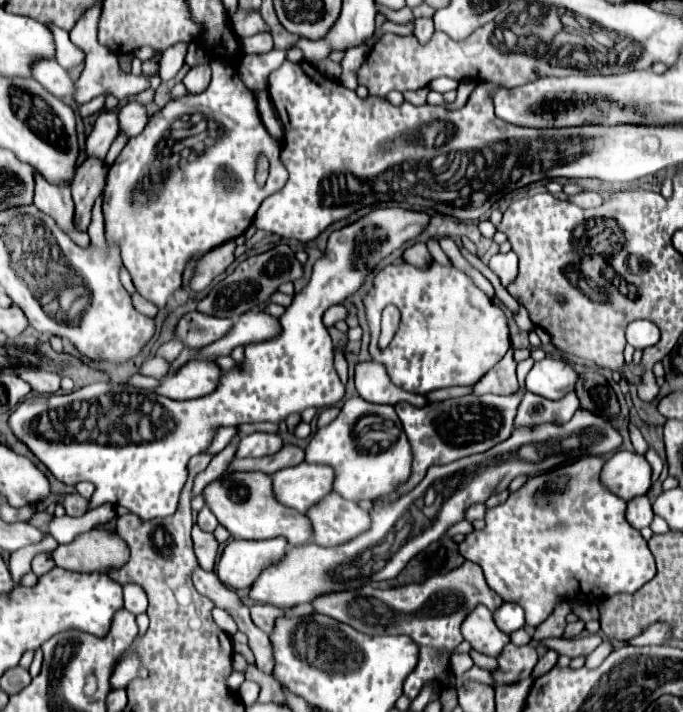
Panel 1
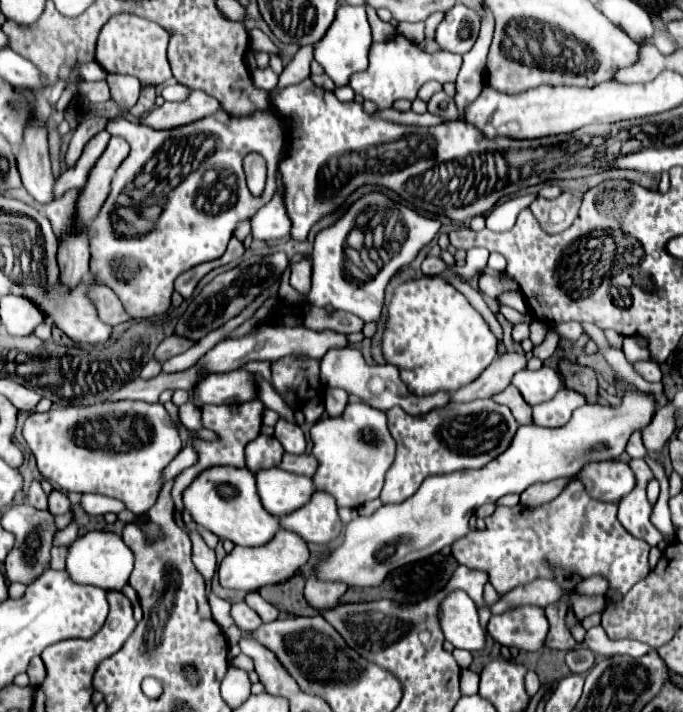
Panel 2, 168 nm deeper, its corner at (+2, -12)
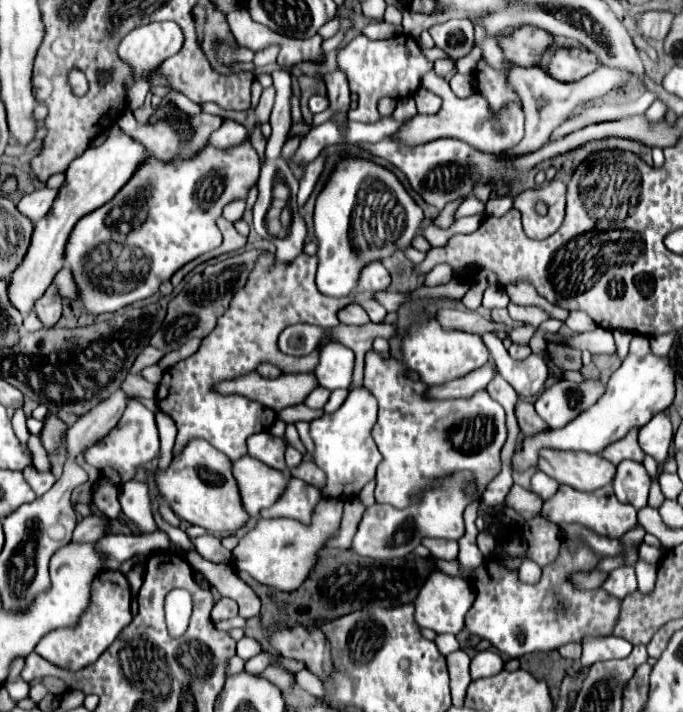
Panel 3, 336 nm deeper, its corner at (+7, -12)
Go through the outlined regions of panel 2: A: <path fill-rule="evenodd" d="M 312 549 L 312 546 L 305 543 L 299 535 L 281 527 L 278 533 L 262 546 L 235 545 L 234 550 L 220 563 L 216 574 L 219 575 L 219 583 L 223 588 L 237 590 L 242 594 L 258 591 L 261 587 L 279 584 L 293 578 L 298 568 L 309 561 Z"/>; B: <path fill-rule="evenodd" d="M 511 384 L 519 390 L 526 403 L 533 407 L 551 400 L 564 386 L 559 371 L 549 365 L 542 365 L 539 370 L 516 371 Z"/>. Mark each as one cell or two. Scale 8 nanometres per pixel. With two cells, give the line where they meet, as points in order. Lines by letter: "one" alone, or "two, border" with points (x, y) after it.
A: one
B: one

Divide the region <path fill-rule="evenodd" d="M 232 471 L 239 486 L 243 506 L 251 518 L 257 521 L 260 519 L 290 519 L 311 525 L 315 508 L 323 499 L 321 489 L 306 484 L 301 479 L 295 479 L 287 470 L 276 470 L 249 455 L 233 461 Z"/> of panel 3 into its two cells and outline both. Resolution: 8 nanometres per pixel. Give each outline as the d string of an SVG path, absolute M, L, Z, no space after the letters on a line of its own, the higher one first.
M245 455L233 461L233 473L239 486L244 508L251 518L262 519L261 511L273 506L288 485L284 471L276 470Z
M287 470L284 475L288 477L286 491L273 506L261 511L262 519L290 519L311 525L315 508L323 499L321 489L295 479Z

